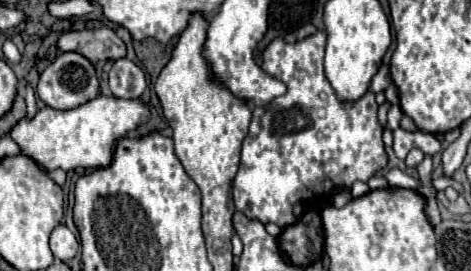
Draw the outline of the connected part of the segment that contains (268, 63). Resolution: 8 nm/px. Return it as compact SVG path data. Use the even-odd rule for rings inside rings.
M317 31L297 43L287 43L275 37L263 51L261 69L271 77L287 85L287 93L275 97L267 105L253 107L253 119L249 133L243 141L241 165L233 181L233 203L235 209L245 213L249 219L261 223L277 223L279 227L289 227L297 223L293 213L295 203L307 203L317 197L329 197L337 189L351 189L355 181L367 183L377 171L387 167L387 153L383 145L383 125L377 119L375 93L369 89L363 99L352 103L342 103L335 95L335 89L323 71L323 51L325 51L325 31Z

